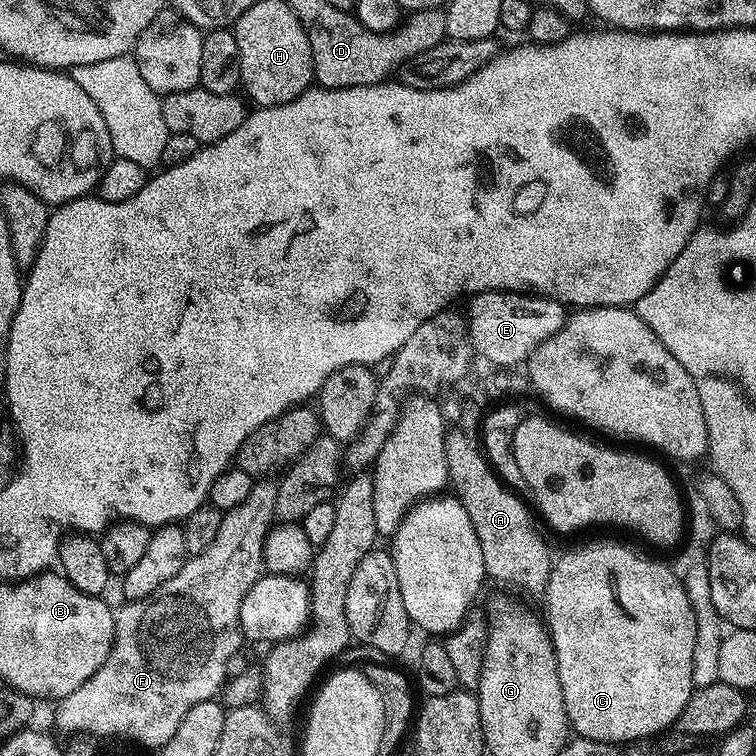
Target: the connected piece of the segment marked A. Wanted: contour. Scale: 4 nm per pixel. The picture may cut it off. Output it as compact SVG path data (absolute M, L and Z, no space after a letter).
M458 430L449 431L446 444L446 458L448 462L448 479L451 491L455 499L470 514L470 522L474 526L474 534L478 534L478 546L482 546L482 562L487 579L504 588L513 588L524 596L539 597L544 589L548 587L548 579L552 573L554 555L548 549L542 533L536 529L528 508L523 504L521 497L517 495L497 476L491 467L483 451L474 443L473 437L462 434Z

